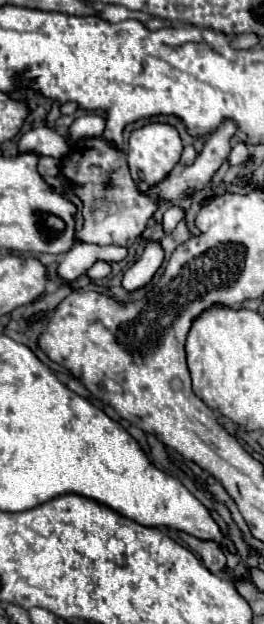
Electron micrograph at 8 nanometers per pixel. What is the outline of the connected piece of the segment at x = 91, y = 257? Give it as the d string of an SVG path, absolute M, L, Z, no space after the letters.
M75 243L67 251L65 259L61 261L59 275L65 281L73 281L81 273L87 273L87 269L95 261L103 259L103 261L113 263L113 261L121 261L125 255L127 255L127 249L123 249L123 247L113 247L113 245L109 245L109 247L97 247L97 245L87 245L87 243Z

